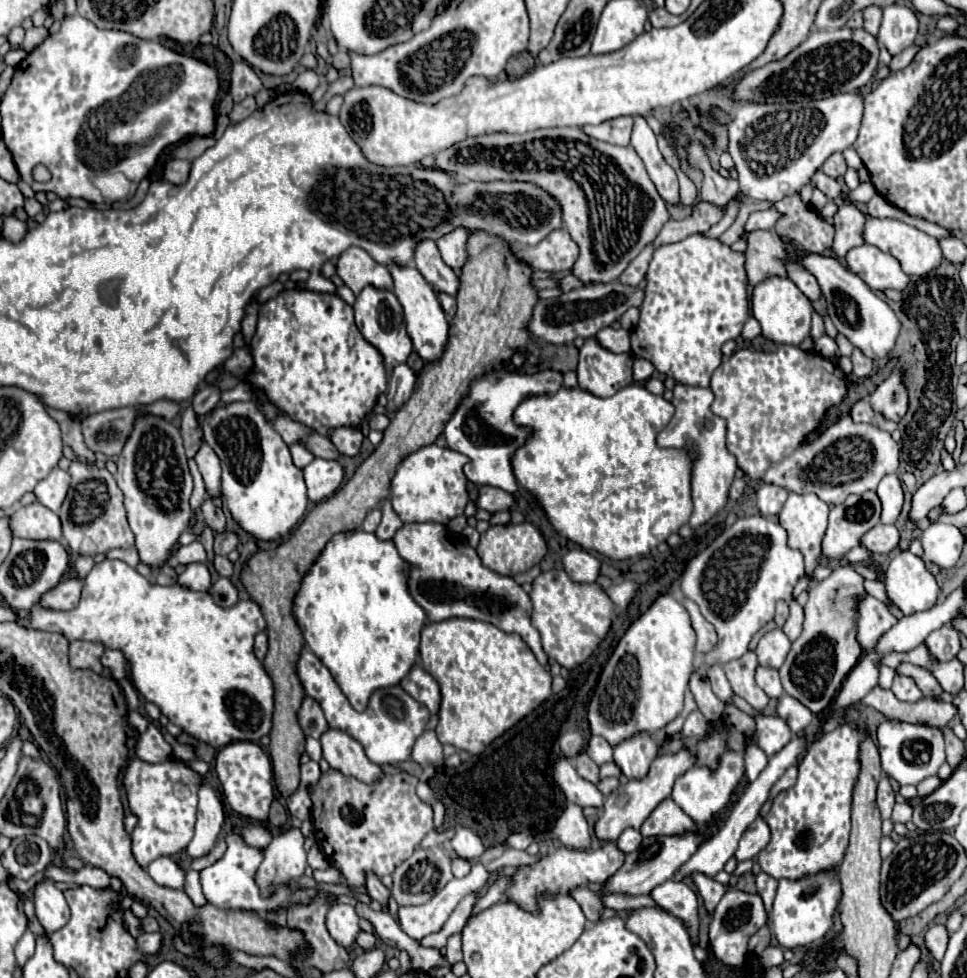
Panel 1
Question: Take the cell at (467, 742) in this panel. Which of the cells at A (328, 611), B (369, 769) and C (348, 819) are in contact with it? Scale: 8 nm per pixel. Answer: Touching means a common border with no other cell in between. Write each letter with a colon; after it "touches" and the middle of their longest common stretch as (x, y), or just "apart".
A: touches (419, 640)
B: apart
C: apart

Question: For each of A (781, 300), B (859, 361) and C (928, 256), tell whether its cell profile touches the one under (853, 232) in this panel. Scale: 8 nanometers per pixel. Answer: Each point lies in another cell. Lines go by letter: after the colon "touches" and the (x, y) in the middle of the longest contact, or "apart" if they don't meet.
A: apart
B: apart
C: touches (863, 229)

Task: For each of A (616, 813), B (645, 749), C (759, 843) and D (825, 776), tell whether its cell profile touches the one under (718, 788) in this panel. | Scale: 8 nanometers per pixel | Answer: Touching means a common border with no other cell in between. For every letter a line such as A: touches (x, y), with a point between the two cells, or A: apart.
A: touches (679, 777)
B: apart
C: apart
D: apart

